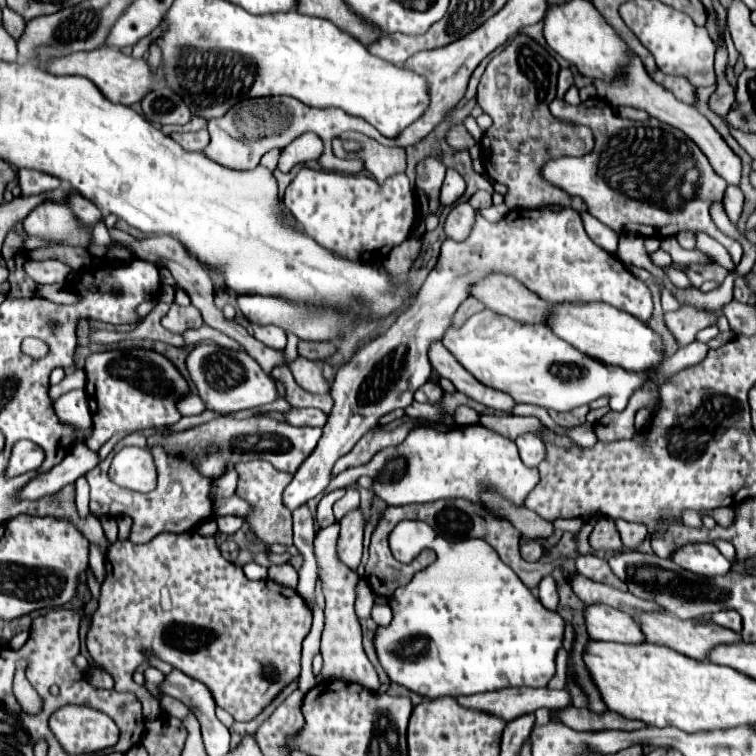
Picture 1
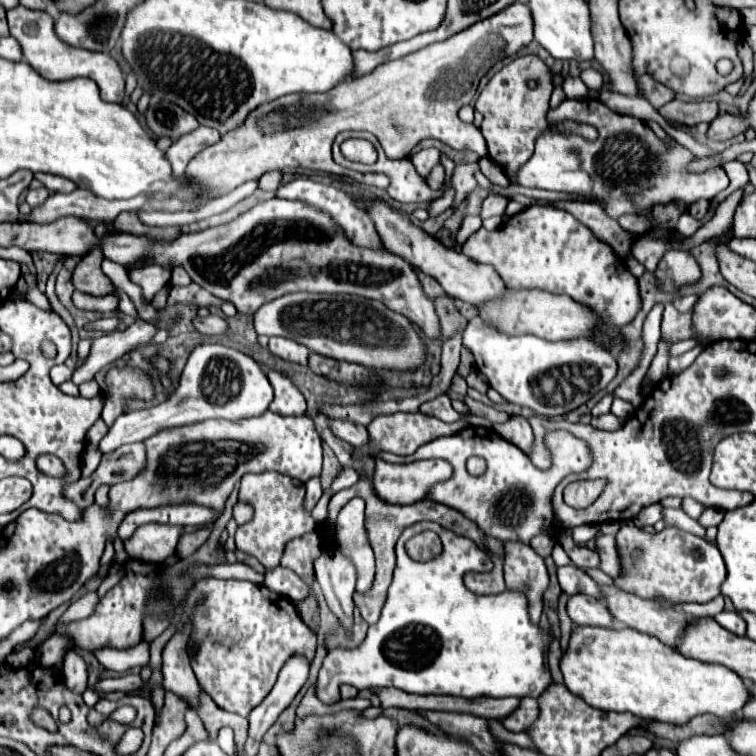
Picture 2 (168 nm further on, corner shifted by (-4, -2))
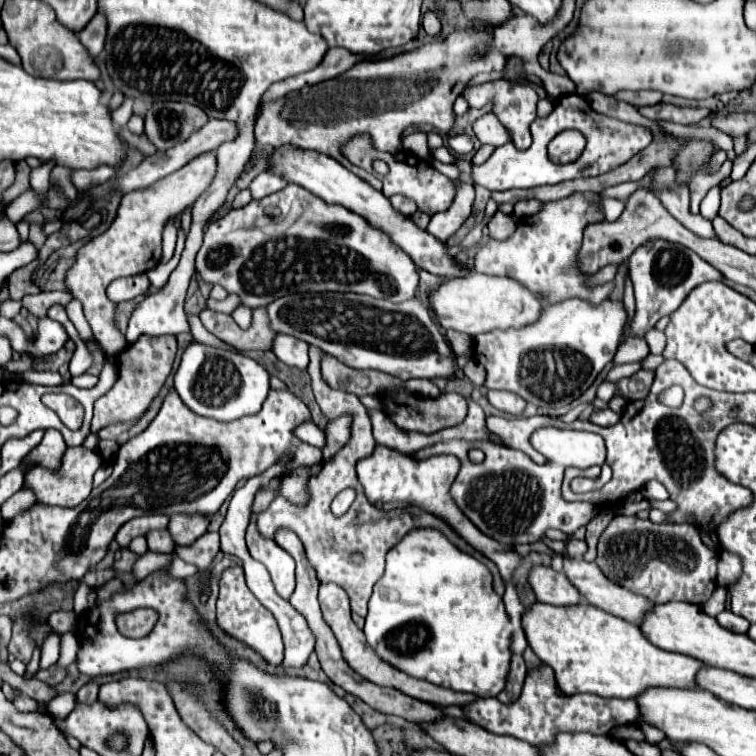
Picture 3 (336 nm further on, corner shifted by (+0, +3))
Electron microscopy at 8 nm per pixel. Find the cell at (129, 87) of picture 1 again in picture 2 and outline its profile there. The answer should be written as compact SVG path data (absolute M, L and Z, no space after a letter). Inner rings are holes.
M15 7L7 11L9 31L19 41L23 49L25 61L45 79L49 81L65 81L73 77L89 77L93 79L99 89L103 101L109 103L123 103L125 101L125 77L121 73L119 63L109 53L97 53L97 51L85 51L77 47L69 47L61 43L53 31L53 17L45 11L29 11L25 7Z

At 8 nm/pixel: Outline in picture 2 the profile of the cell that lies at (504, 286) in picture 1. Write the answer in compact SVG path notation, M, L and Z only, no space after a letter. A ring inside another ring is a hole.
M375 199L375 203L377 203L377 211L373 211L373 221L377 223L377 231L381 231L381 237L385 237L385 249L403 257L411 265L419 267L423 273L433 275L439 281L439 285L445 289L447 295L457 297L457 299L477 307L487 301L495 301L505 293L507 285L501 281L497 271L493 271L493 265L477 263L469 257L461 255L459 251L447 249L433 235L427 235L419 227L411 225L411 221L407 217L399 215L395 209L391 209L389 203L379 201L379 199Z

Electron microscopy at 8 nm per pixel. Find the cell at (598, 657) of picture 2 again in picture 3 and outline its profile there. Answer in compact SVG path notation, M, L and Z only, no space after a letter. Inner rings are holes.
M535 602L527 608L521 616L521 626L525 630L527 642L537 658L551 666L555 672L557 686L567 694L601 694L603 698L635 698L645 688L651 686L667 686L667 688L695 688L695 674L703 666L699 660L675 652L665 652L653 646L637 626L625 622L609 612L589 606L589 604L575 604L575 606L549 606Z

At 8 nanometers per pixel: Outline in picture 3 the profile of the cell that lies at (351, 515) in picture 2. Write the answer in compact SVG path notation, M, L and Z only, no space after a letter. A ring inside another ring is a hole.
M343 490L335 500L333 500L333 504L331 504L331 510L335 512L335 514L343 514L349 506L351 506L351 502L353 502L353 498L355 498L355 494L351 492L351 490Z

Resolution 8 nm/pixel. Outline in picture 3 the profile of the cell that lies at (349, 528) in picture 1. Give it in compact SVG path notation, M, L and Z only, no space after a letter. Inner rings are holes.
M325 584L319 588L319 604L321 604L321 612L323 612L323 620L329 624L329 628L333 630L341 650L343 650L343 656L345 660L349 662L349 666L353 666L353 670L357 670L357 674L361 674L363 678L369 678L371 682L377 682L379 686L393 686L397 690L401 690L403 694L409 694L413 698L419 698L423 702L437 702L441 706L465 706L469 702L473 702L473 694L461 694L461 692L455 692L455 690L449 690L449 688L441 688L441 686L435 686L431 682L425 682L425 680L419 680L419 678L413 678L397 668L393 668L389 662L381 660L373 648L367 644L365 640L365 634L363 630L359 630L355 626L355 622L351 620L351 610L349 610L349 598L345 594L345 590L337 584Z

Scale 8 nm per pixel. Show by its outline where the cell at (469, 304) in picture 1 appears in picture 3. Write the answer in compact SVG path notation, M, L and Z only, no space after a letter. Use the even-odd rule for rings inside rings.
M341 416L337 420L327 422L323 434L325 434L325 446L323 446L323 458L329 460L341 446L347 444L349 440L349 426L351 426L351 416Z

